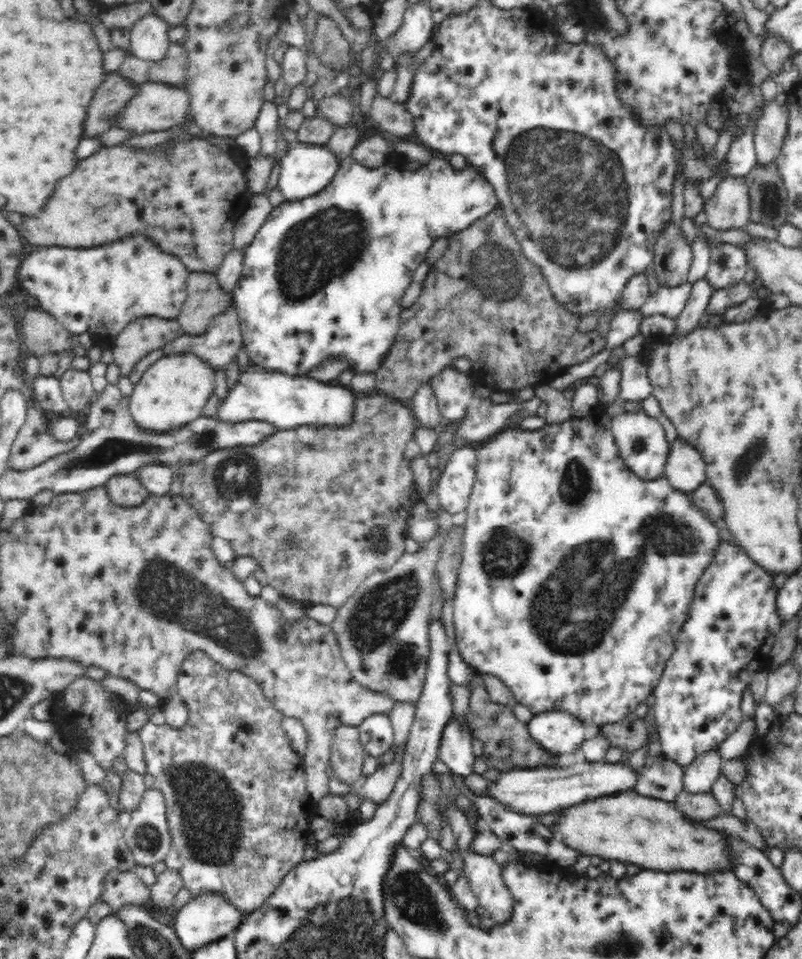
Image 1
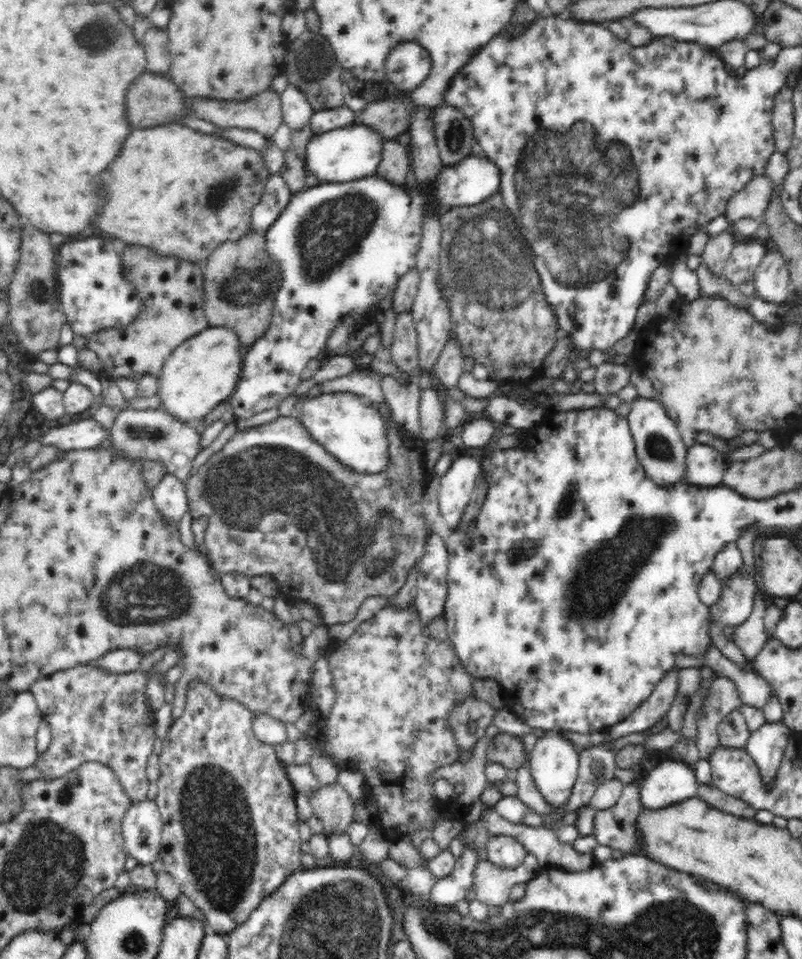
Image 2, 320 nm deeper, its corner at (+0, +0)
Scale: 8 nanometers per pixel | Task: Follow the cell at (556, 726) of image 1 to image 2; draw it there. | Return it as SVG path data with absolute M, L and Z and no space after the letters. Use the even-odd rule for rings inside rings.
M545 732L540 735L536 744L534 744L534 748L532 748L532 752L528 754L528 764L534 783L537 784L544 801L557 812L554 816L559 816L561 808L566 806L568 800L570 800L572 788L574 783L577 782L579 770L578 748L561 734Z

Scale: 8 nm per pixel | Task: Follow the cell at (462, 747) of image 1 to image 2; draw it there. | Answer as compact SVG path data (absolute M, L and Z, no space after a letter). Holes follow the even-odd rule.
M465 847L462 856L454 865L454 870L443 879L439 879L430 888L426 896L427 903L435 907L453 909L463 899L468 891L473 888L474 870L476 870L478 854L472 847Z

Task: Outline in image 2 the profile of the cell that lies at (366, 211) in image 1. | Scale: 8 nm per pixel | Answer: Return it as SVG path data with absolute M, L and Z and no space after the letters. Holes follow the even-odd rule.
M471 155L457 162L455 165L445 166L435 180L436 186L430 190L430 196L420 194L416 188L406 192L402 186L394 186L393 182L378 177L376 174L362 177L358 180L351 180L344 184L316 185L315 187L310 187L310 190L300 191L300 194L297 192L294 193L294 198L290 200L286 208L283 209L282 214L278 217L278 220L275 220L274 224L270 225L270 228L265 234L267 252L270 252L270 256L278 262L278 266L280 266L280 270L282 270L282 280L284 280L284 282L282 282L282 286L280 286L280 290L278 290L278 294L276 294L276 302L272 302L274 313L272 314L270 328L268 328L261 337L258 337L252 346L245 350L242 372L238 384L236 385L235 392L228 398L227 404L231 406L236 420L248 420L256 414L268 410L268 408L278 408L282 400L296 390L296 387L301 382L301 372L304 370L305 366L308 365L310 360L313 360L315 357L318 358L318 354L320 354L320 350L324 348L324 344L326 344L330 332L335 329L338 322L344 317L344 314L350 314L350 312L352 312L352 314L370 314L370 316L372 316L372 314L378 313L376 304L381 302L386 297L386 294L390 294L390 290L396 289L396 284L398 284L400 276L402 276L408 268L417 266L418 240L421 239L421 228L424 226L424 220L429 214L438 214L441 216L454 207L472 207L484 202L494 193L499 192L501 175L499 168L492 160L487 159L483 155Z

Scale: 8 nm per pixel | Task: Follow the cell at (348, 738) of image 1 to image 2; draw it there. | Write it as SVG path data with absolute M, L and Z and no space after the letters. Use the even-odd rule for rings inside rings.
M339 783L304 794L308 796L312 814L321 823L322 836L328 840L330 836L348 835L347 831L354 819L355 804Z

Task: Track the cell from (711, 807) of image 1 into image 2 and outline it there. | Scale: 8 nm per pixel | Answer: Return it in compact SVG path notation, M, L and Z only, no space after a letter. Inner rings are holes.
M700 783L697 798L704 800L710 807L746 819L754 819L758 812L758 808L750 807L750 804L743 803L741 799L726 795L718 788L706 784Z

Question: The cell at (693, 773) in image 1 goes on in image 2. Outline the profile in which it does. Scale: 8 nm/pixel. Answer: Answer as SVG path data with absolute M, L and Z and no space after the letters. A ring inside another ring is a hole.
M664 761L644 772L639 789L641 807L666 808L697 797L700 783L695 772L695 767L676 761Z

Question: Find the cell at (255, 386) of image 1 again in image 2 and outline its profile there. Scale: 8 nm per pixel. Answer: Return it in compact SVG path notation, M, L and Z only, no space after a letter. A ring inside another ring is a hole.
M338 392L321 394L312 400L299 398L296 408L307 432L346 467L365 474L381 473L388 468L385 421L380 412L372 406L366 406L360 396L352 392Z

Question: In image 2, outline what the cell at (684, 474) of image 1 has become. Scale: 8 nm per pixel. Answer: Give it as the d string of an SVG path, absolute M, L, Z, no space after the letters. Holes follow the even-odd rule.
M695 443L687 448L686 474L692 485L714 487L721 484L727 460L710 445Z

